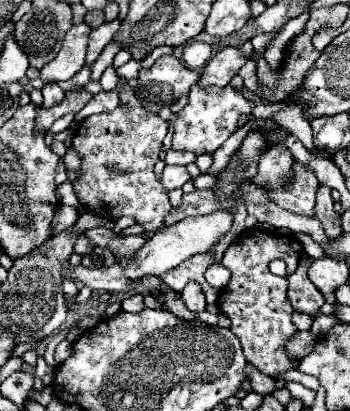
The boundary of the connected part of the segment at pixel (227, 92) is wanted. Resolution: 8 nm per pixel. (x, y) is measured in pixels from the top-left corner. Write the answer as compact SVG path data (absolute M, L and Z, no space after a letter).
M194 84L194 88L190 88L188 104L178 114L171 112L168 106L162 108L157 114L167 122L173 121L176 124L174 138L172 138L174 150L186 150L192 154L212 154L238 130L238 120L242 116L252 118L252 108L254 108L254 102L248 100L242 94L242 90L236 90L232 86L202 88Z

